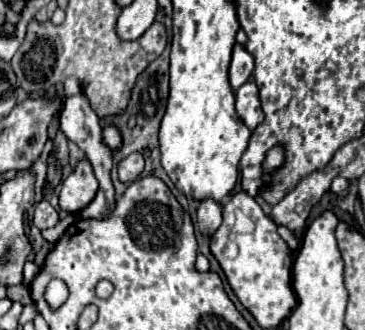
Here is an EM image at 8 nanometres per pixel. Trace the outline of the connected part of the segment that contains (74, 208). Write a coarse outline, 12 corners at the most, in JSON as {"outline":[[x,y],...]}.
{"outline":[[88,161],[62,181],[60,209],[76,215],[96,195]]}

